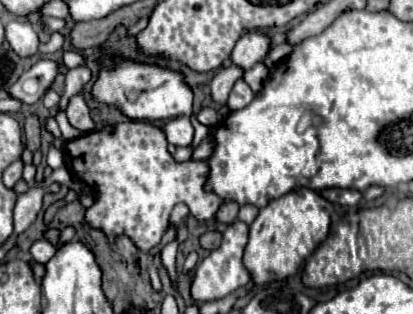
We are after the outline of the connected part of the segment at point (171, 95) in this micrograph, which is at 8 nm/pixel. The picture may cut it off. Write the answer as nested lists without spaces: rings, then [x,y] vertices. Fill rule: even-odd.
[[[103,59],[103,69],[93,85],[93,97],[101,103],[117,105],[129,119],[165,121],[179,115],[191,115],[193,93],[181,73],[157,65],[143,65],[125,59]]]

